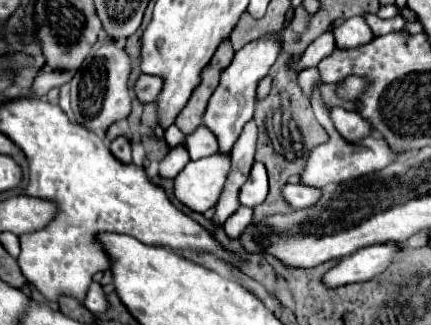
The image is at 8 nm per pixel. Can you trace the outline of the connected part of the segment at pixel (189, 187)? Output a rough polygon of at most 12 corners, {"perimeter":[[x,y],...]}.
{"perimeter":[[230,154],[190,160],[174,180],[190,210],[216,206]]}

